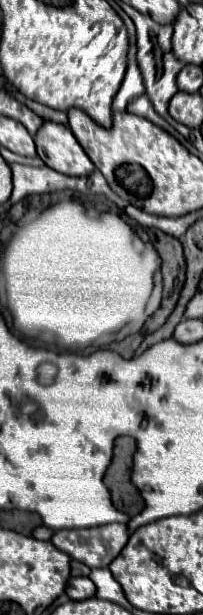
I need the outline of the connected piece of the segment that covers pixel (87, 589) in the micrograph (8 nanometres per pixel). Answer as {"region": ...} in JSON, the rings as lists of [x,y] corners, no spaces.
{"region":[[[70,577],[66,585],[66,593],[70,599],[92,599],[96,595],[96,587],[88,577]]]}

